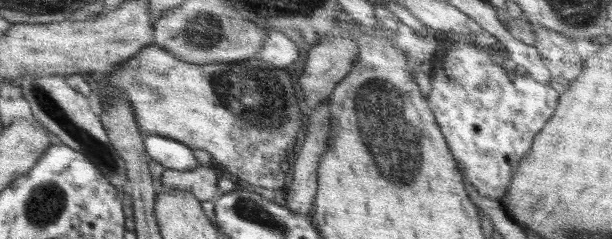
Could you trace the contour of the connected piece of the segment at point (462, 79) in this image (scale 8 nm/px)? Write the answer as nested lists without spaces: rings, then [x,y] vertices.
[[[445,33],[449,37],[449,42],[454,45],[453,50],[448,50],[446,48],[441,48],[434,60],[436,67],[431,74],[431,89],[430,96],[428,96],[428,106],[432,108],[434,118],[438,123],[441,133],[444,135],[445,141],[448,143],[448,148],[452,153],[452,156],[457,160],[457,165],[459,166],[460,172],[465,175],[467,180],[472,183],[472,186],[476,188],[476,192],[483,197],[488,197],[490,199],[500,200],[505,196],[508,186],[512,180],[512,170],[518,168],[521,160],[526,156],[526,153],[530,150],[532,143],[534,142],[534,136],[538,134],[544,125],[548,122],[548,119],[552,117],[555,111],[555,106],[559,100],[559,94],[556,90],[550,86],[550,84],[541,83],[532,76],[525,74],[522,70],[518,69],[516,71],[507,72],[500,65],[499,59],[492,58],[484,50],[481,50],[478,46],[472,45],[469,41],[466,41],[459,34]]]

